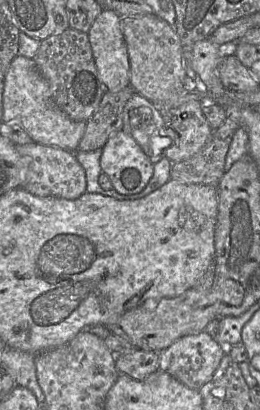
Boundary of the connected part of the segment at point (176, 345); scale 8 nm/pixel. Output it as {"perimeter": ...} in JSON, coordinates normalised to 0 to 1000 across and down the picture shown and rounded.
{"perimeter":[[[788,805],[704,820],[612,859],[612,902],[765,951],[819,917],[862,861]]]}

